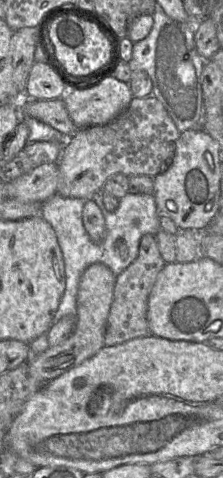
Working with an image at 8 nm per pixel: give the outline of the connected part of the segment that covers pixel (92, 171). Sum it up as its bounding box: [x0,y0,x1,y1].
[57,95,180,200]

